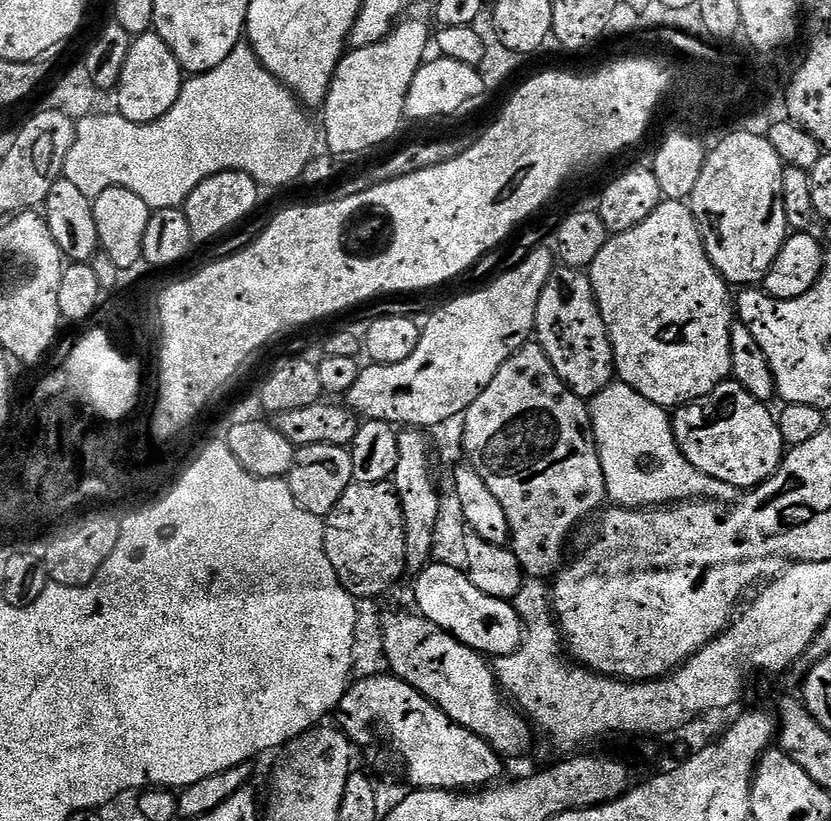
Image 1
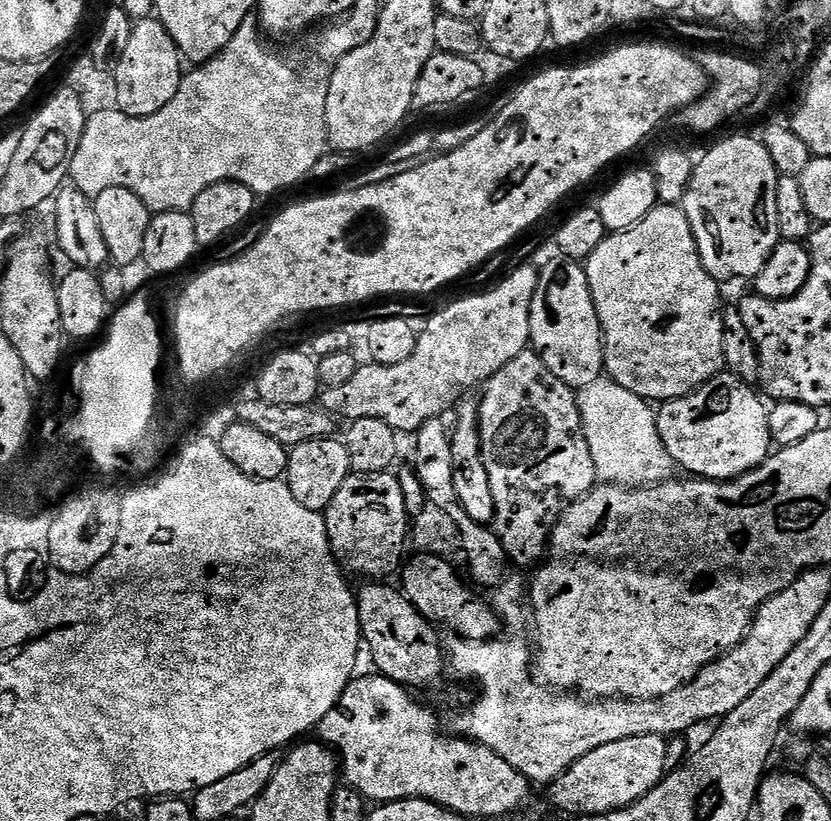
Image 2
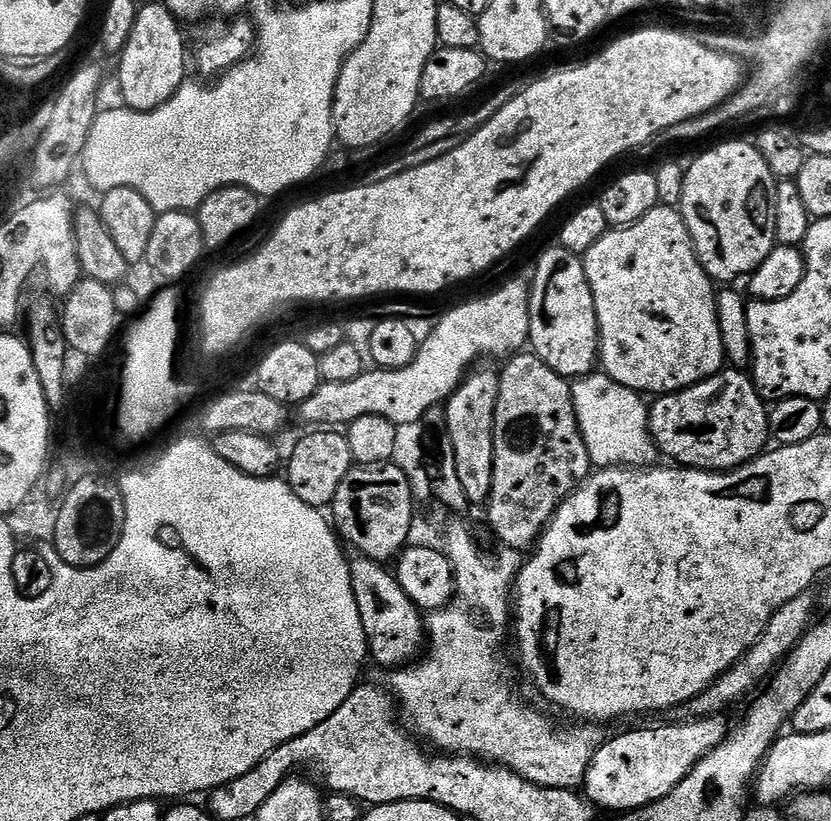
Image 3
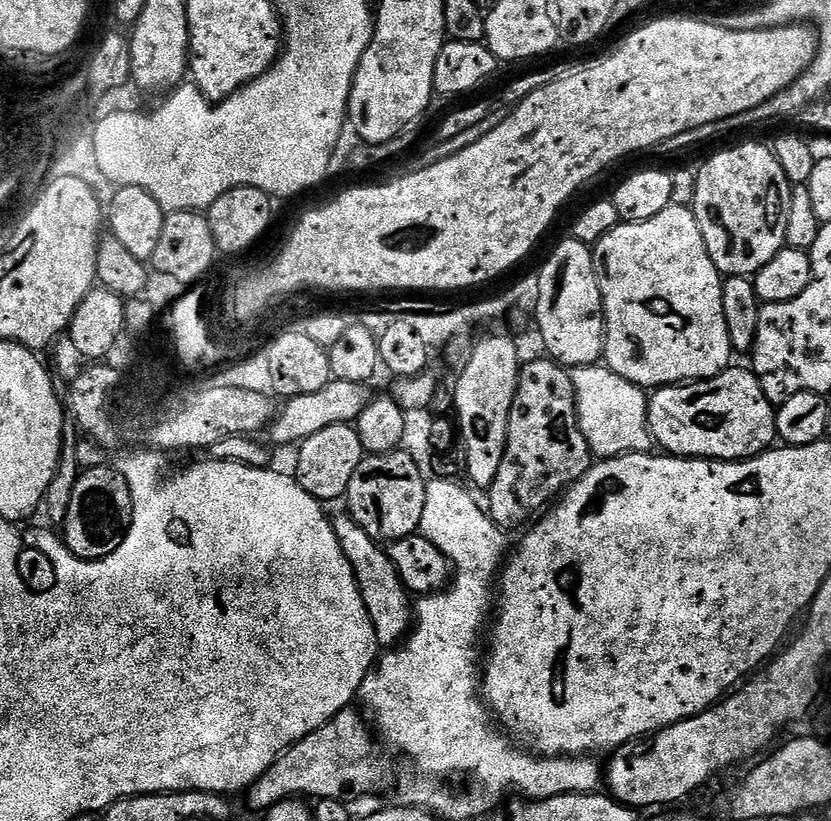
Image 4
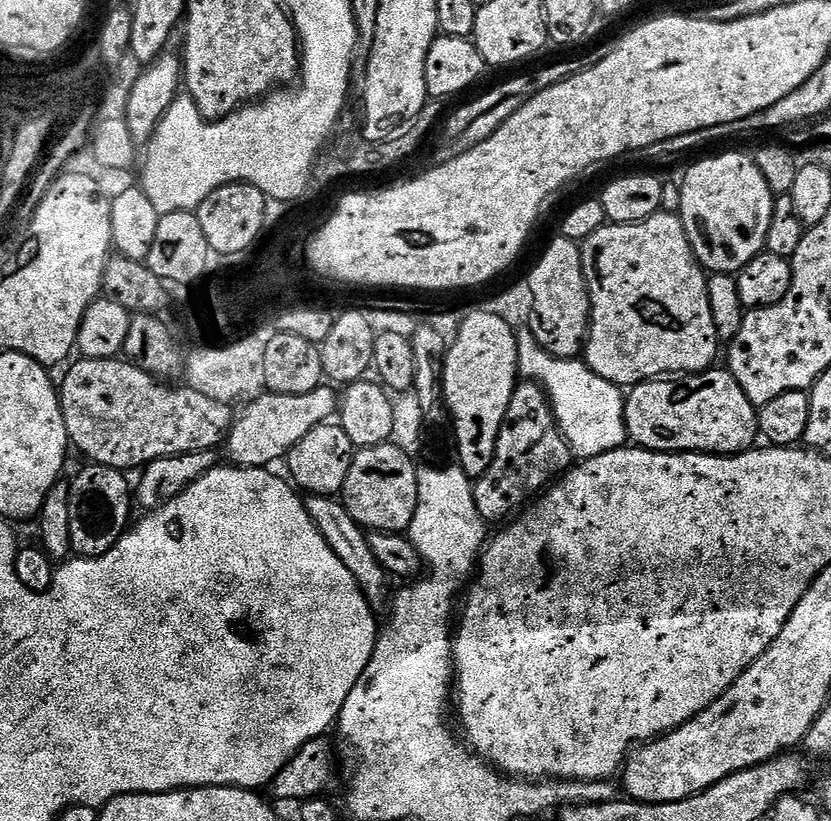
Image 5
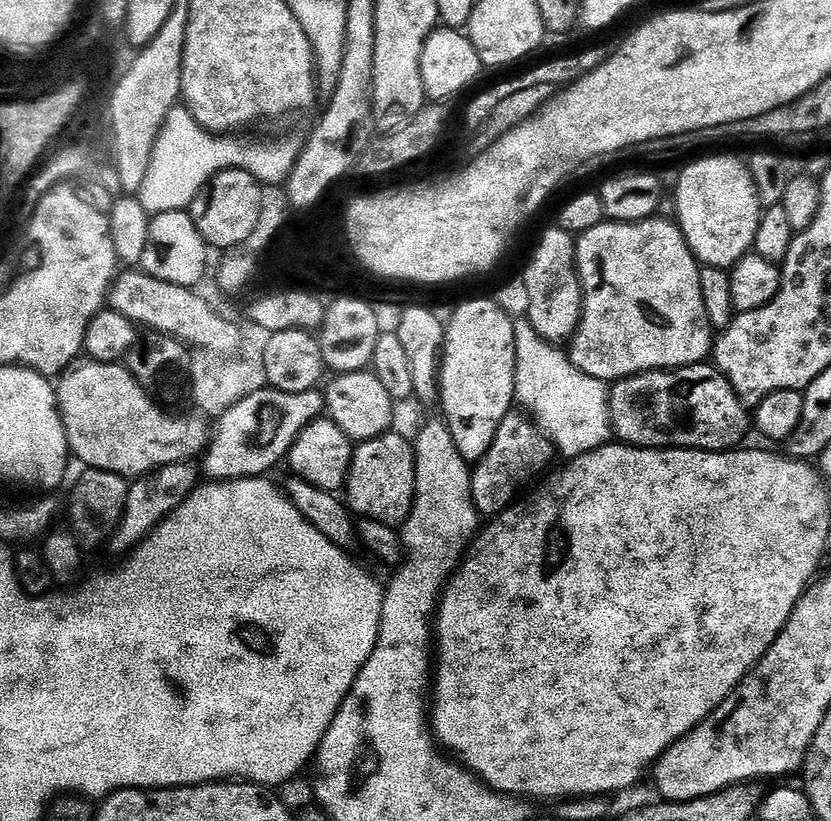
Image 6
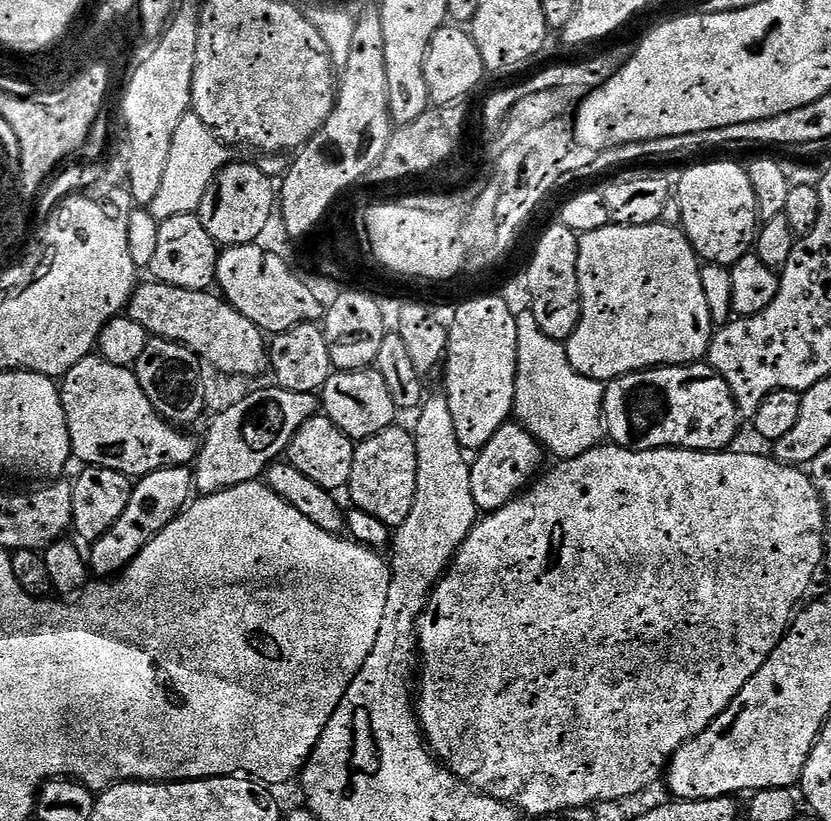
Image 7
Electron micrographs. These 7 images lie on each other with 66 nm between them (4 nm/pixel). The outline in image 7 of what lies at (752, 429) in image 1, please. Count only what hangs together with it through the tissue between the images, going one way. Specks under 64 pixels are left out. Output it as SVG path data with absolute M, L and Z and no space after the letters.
M707 362L645 368L643 372L631 372L625 376L619 376L616 380L607 381L604 390L604 427L606 436L611 443L618 445L619 448L634 448L638 452L649 452L651 448L689 448L695 452L723 452L735 445L732 443L735 442L736 435L740 432L740 420L742 421L742 413L736 407L736 400L732 397L730 386Z

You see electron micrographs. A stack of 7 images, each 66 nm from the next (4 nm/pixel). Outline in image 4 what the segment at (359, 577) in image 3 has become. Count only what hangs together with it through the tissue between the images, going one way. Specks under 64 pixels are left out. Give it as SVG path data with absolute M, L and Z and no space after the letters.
M341 514L333 519L332 533L338 540L338 546L350 562L350 570L356 579L356 585L362 598L362 606L372 623L372 630L376 635L376 644L388 644L384 646L395 646L403 641L410 628L410 599L404 583L396 577L394 566L388 558L388 553L377 541L372 540L362 530L352 517Z

